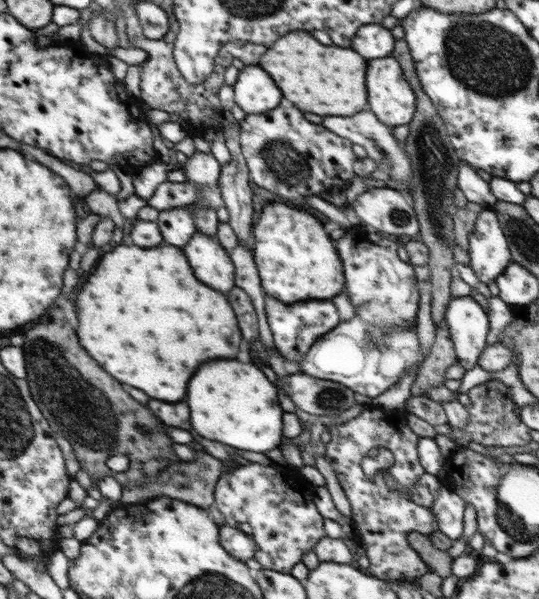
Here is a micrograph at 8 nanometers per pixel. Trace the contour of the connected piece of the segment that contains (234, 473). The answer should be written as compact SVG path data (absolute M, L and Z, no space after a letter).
M254 462L246 464L228 464L227 470L221 473L216 481L213 492L213 506L224 516L226 526L236 528L250 536L254 541L256 551L253 560L262 568L290 572L306 553L313 550L313 546L326 536L323 529L323 516L318 514L315 498L315 488L312 487L298 470L280 466L266 466Z

